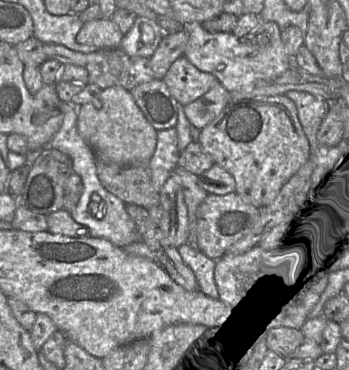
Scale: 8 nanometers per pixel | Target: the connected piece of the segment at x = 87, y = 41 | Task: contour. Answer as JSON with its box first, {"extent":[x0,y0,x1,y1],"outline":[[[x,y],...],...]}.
{"extent":[76,17,122,50],"outline":[[[102,17],[85,22],[76,35],[79,44],[96,46],[99,50],[119,48],[122,38],[112,19]]]}

